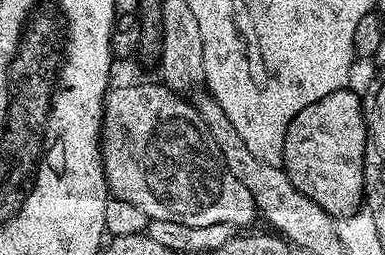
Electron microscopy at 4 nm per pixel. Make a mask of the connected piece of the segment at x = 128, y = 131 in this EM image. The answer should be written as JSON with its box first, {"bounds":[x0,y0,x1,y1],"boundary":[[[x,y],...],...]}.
{"bounds":[101,79,258,227],"boundary":[[[145,79],[135,86],[110,88],[105,95],[105,116],[101,123],[101,158],[110,194],[135,203],[143,215],[154,221],[171,219],[171,223],[187,223],[187,227],[212,227],[214,223],[240,227],[258,220],[251,191],[227,167],[201,112],[163,84],[152,85]]]}

